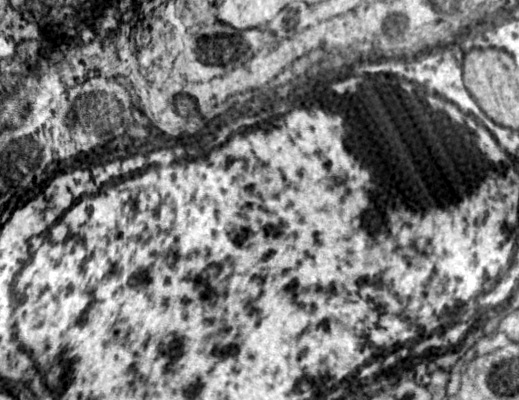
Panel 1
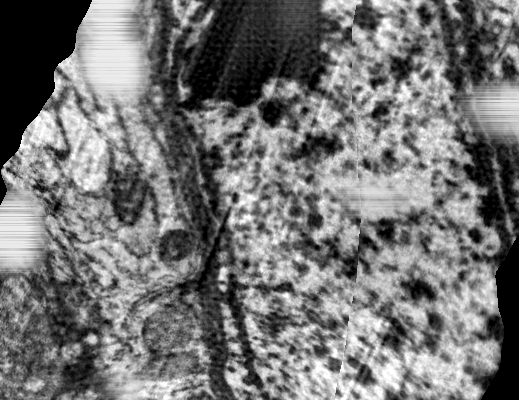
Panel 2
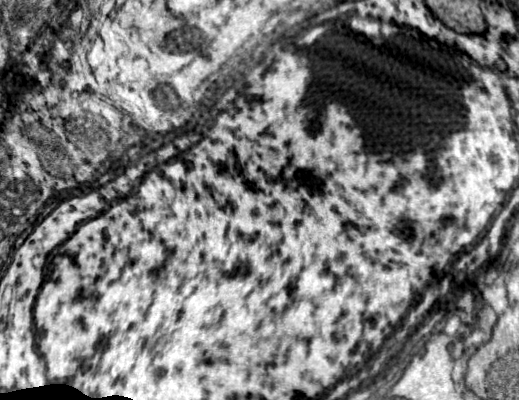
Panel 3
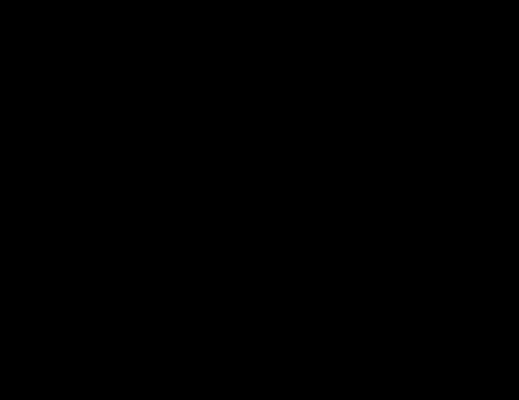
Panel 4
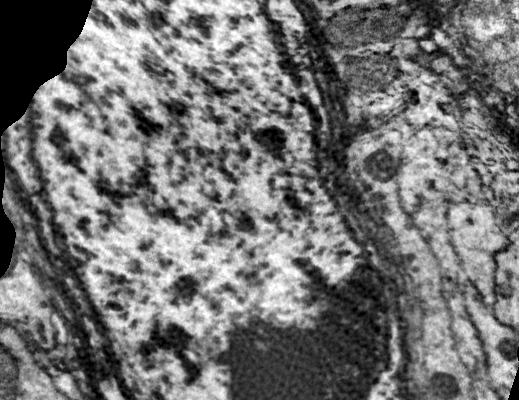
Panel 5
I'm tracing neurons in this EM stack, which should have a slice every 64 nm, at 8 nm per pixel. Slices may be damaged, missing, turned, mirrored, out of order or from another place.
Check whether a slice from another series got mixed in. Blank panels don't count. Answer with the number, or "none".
none

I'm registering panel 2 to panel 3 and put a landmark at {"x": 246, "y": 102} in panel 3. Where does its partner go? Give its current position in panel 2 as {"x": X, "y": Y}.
{"x": 216, "y": 167}

